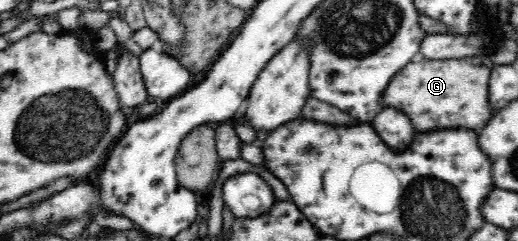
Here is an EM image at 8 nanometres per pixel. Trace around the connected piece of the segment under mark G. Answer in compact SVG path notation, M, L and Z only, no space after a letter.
M482 55L481 57L472 57L472 58L460 58L460 60L428 60L424 59L419 63L410 62L394 76L394 80L390 82L390 88L386 90L386 104L384 104L384 98L382 100L384 106L396 106L396 108L400 108L402 112L408 115L410 121L412 121L412 126L417 132L432 132L432 130L440 130L440 128L464 128L471 129L476 132L480 132L484 129L485 125L488 124L488 120L492 120L492 117L495 114L495 109L492 107L490 101L490 80L492 75L492 70L495 68L494 64L490 59L488 59L487 55Z

